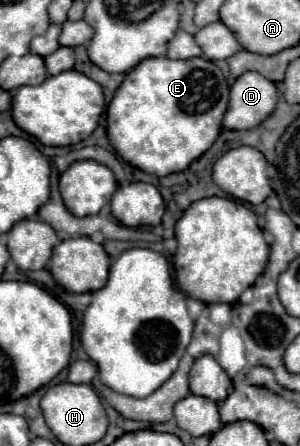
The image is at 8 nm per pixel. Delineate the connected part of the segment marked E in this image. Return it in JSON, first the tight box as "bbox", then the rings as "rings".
{"bbox":[107,57,229,177],"rings":[[[149,57],[143,59],[137,67],[133,67],[119,89],[115,91],[109,107],[107,107],[107,135],[111,147],[121,155],[123,161],[133,167],[165,177],[177,171],[183,171],[201,157],[217,139],[221,131],[221,119],[227,111],[229,103],[229,87],[221,73],[221,69],[203,57],[173,61],[169,57]]]}

